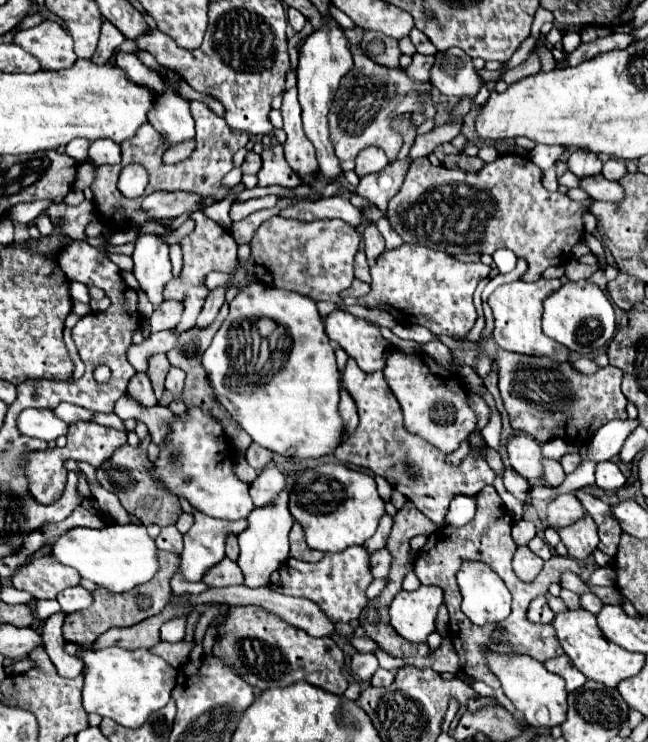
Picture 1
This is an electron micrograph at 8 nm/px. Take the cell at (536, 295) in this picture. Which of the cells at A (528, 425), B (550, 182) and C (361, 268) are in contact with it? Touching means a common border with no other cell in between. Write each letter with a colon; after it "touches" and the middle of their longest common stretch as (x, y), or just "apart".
A: touches (533, 355)
B: apart
C: apart

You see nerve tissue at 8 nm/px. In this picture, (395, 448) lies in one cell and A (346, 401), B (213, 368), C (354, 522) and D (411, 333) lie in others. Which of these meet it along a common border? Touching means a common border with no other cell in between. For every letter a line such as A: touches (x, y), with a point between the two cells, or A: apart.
A: touches (356, 408)
B: touches (339, 445)
C: touches (354, 467)
D: apart

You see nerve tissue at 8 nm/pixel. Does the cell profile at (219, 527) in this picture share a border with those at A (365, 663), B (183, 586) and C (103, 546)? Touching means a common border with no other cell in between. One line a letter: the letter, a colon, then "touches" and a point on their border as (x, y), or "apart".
A: apart
B: touches (186, 577)
C: apart

